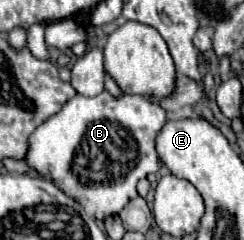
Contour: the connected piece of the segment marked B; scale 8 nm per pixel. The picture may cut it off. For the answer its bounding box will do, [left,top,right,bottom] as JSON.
[26,90,166,220]

